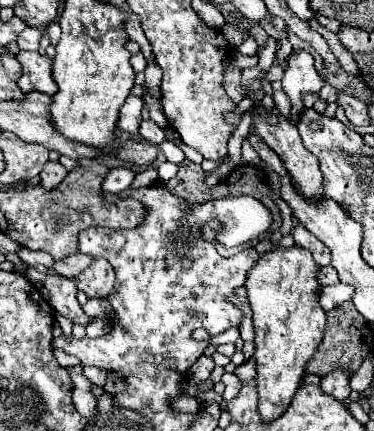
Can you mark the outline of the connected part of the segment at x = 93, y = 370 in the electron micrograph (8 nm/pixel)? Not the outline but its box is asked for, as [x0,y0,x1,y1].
[83,366,106,386]

